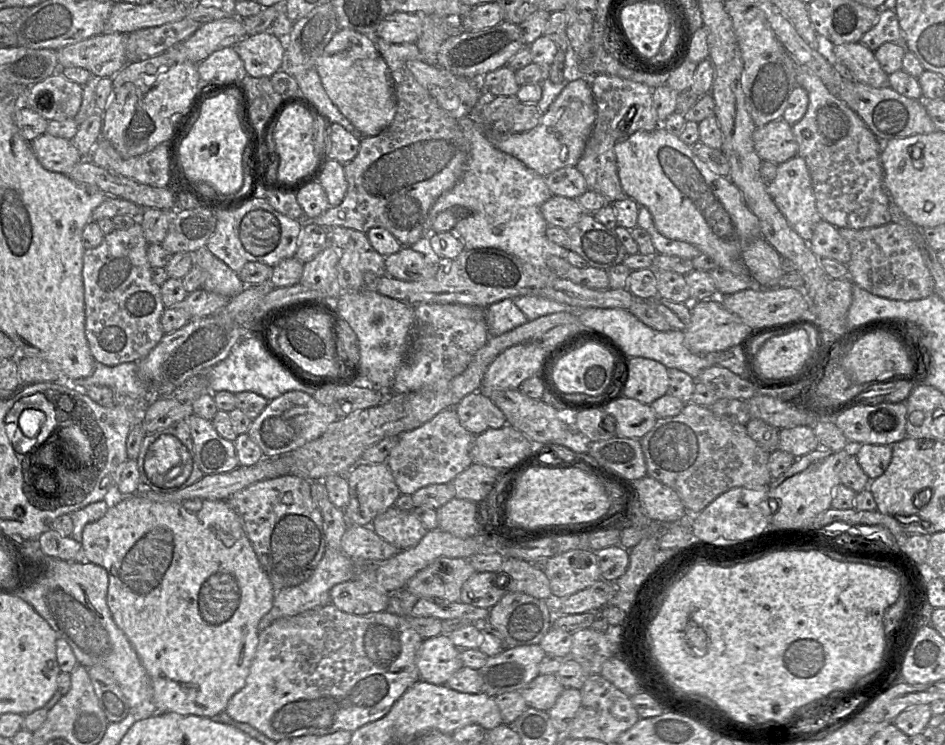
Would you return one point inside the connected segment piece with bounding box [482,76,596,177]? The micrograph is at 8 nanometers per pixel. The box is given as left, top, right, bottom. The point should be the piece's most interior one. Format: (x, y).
(558, 140)

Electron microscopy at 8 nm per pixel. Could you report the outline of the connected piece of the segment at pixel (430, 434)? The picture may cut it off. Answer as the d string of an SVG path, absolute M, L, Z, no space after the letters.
M453 408L445 409L420 427L402 433L387 460L400 494L412 495L425 486L452 482L473 464L471 449L475 436L462 427Z

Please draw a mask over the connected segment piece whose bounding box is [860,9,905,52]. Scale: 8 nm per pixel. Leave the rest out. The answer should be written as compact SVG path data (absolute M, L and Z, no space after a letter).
M881 9L877 23L862 36L860 43L872 52L884 43L905 46L895 10Z

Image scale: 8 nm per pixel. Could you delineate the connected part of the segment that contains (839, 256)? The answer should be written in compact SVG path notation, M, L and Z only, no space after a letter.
M823 220L814 227L813 236L808 244L819 259L829 258L845 265L851 259L850 249L839 229Z

